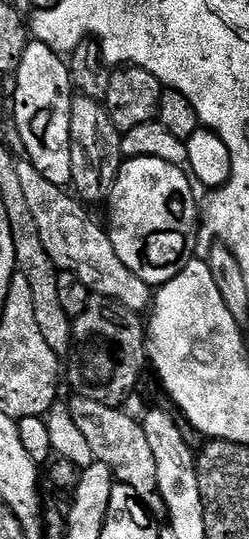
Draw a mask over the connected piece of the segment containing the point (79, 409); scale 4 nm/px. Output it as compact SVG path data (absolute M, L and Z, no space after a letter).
M78 395L72 396L69 404L77 427L85 434L85 440L93 451L96 461L105 463L109 471L121 485L133 487L139 500L147 506L152 514L164 512L162 497L158 491L156 460L153 459L152 448L145 439L145 431L138 420L135 421L119 407L93 403L93 399L85 399Z

